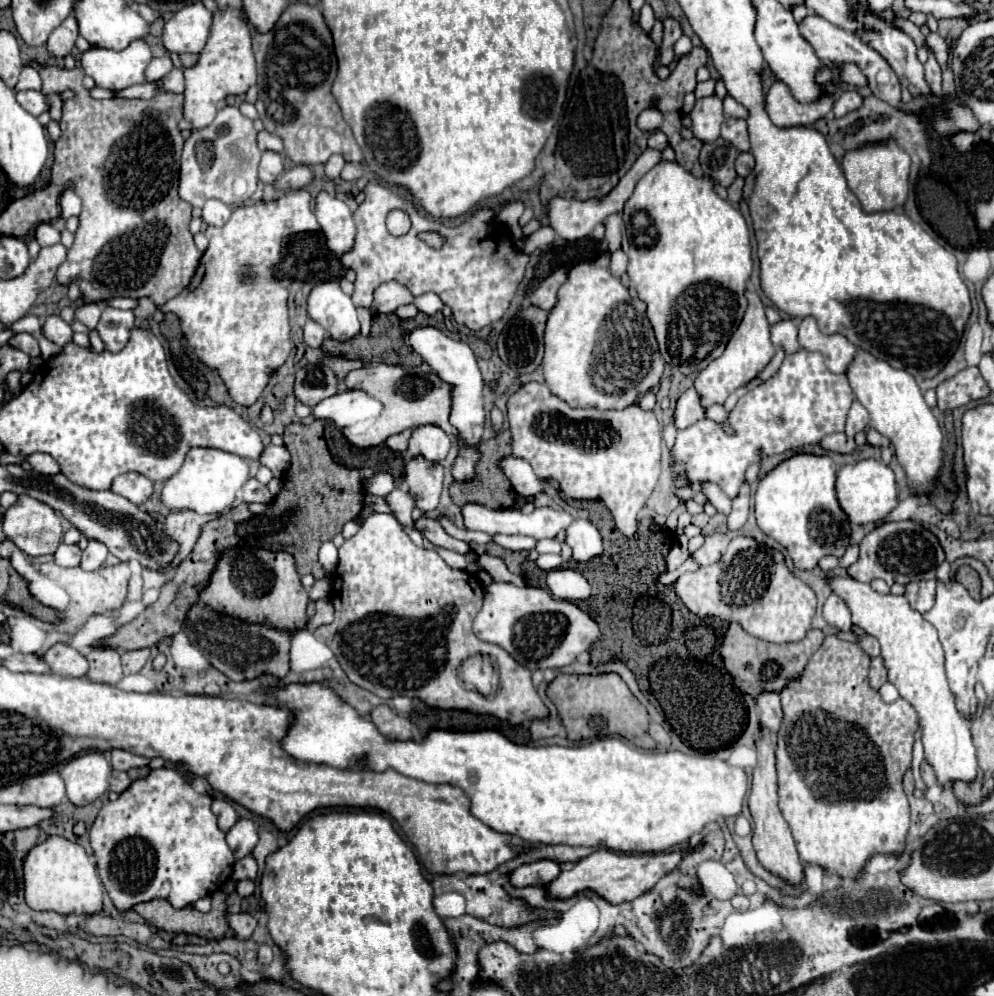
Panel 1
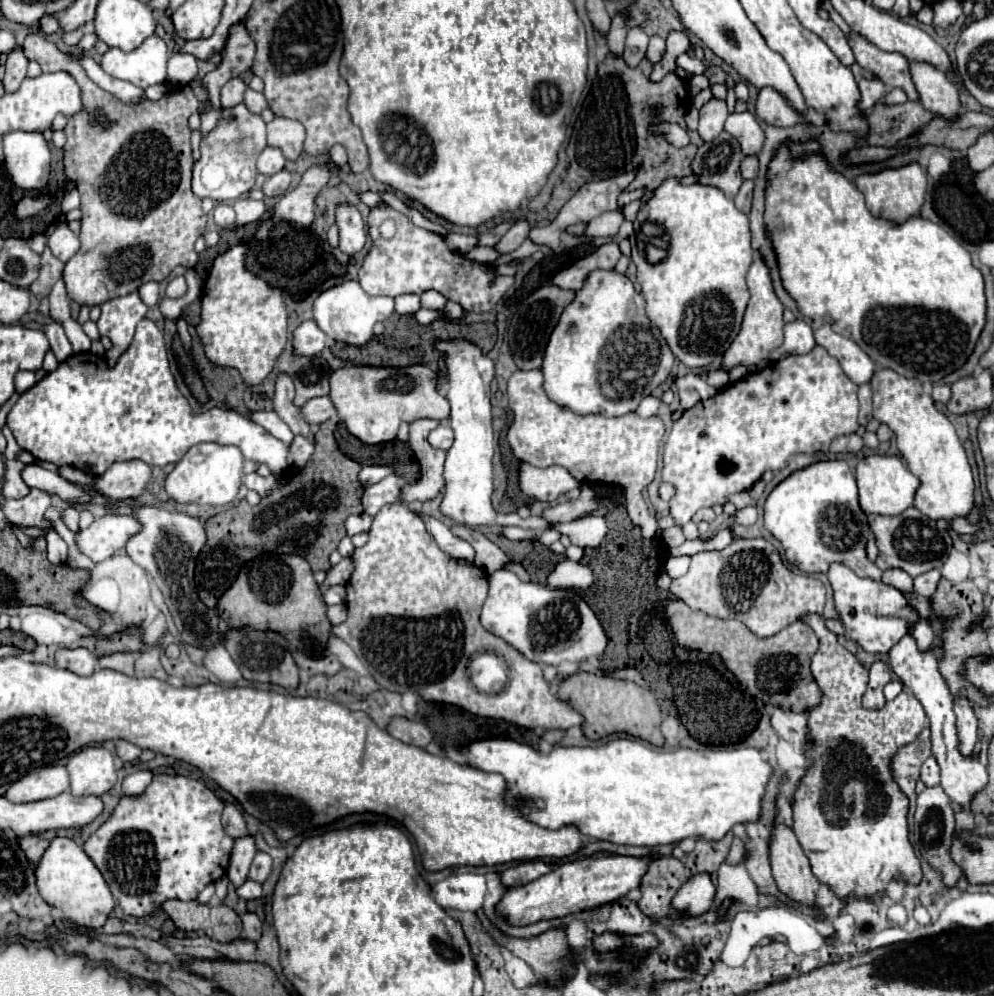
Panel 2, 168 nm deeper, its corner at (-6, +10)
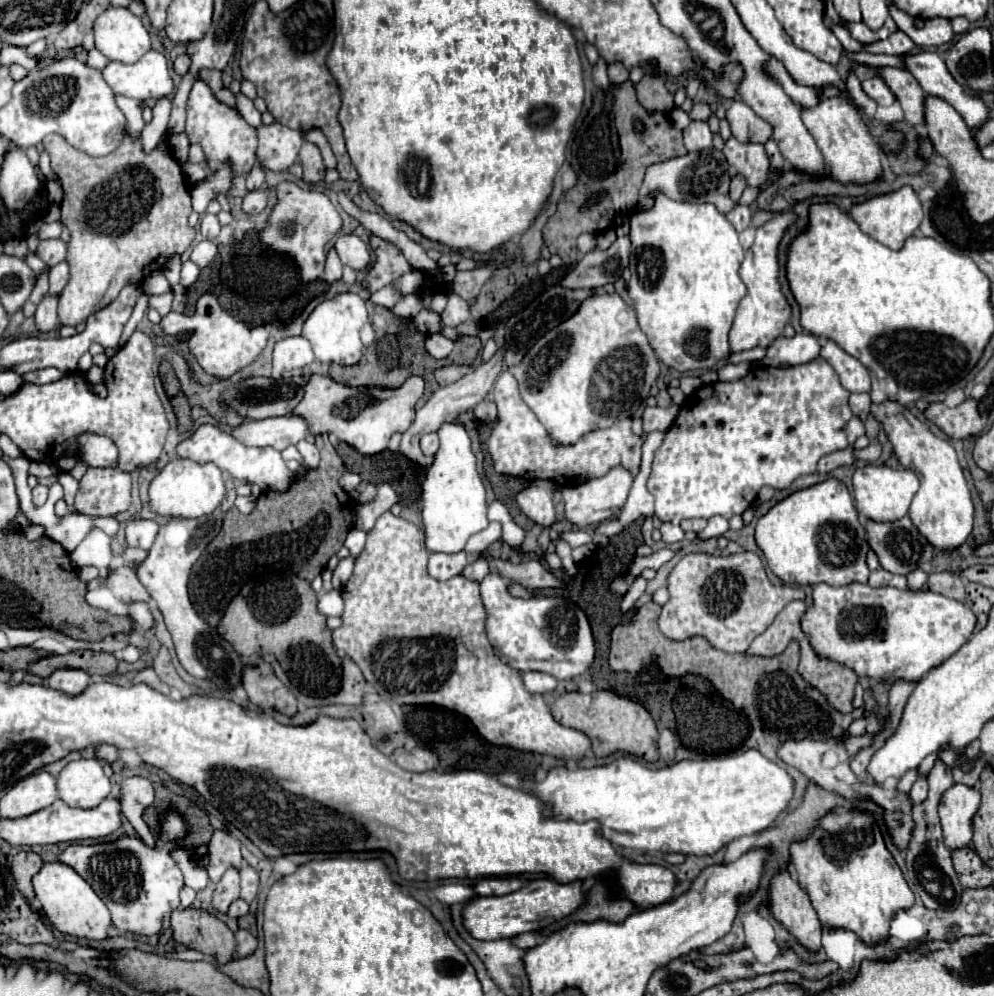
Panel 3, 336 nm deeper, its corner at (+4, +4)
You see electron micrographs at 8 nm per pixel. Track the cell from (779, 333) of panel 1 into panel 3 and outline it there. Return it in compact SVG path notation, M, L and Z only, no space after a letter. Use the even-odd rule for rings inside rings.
M796 334L794 338L778 338L768 348L768 354L760 364L764 366L794 366L808 364L820 356L820 340L812 334Z

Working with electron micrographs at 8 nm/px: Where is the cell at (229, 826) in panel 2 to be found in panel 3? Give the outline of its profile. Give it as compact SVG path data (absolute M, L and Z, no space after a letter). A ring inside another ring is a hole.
M216 830L212 834L212 840L208 844L210 848L210 866L208 866L208 876L216 884L222 874L228 868L240 868L242 866L242 854L240 854L240 842L222 830Z

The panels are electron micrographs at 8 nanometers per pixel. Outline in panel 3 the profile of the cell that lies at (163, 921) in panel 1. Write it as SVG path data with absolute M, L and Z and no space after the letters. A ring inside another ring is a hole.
M186 908L174 910L170 922L174 930L174 940L178 944L200 950L202 954L210 954L218 960L218 964L226 964L234 958L234 932L218 918L202 910Z

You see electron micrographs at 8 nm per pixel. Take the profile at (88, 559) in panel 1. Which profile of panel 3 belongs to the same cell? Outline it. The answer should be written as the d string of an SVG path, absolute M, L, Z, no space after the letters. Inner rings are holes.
M132 520L126 528L126 542L132 548L148 550L156 540L158 530L160 524L156 520Z

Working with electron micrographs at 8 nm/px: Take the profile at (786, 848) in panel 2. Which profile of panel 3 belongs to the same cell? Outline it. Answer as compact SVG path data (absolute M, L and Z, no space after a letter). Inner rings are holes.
M780 872L770 884L770 912L796 938L800 946L818 952L822 942L822 926L808 894L792 880L788 872Z

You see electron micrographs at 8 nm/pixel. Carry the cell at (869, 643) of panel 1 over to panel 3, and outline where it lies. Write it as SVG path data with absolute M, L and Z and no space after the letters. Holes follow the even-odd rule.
M816 584L812 592L812 606L806 608L800 626L808 632L810 644L820 658L844 664L852 668L858 676L876 680L876 682L918 682L932 668L940 666L952 654L956 654L970 638L976 616L974 612L952 598L946 598L928 590L898 590L898 588L872 588L868 584L848 584L840 588L832 588L828 584Z

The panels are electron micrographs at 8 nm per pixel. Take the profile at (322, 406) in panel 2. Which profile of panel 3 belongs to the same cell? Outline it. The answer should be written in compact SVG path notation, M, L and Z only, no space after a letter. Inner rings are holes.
M292 414L268 420L244 420L232 430L232 438L240 440L244 446L272 446L280 452L290 444L298 444L306 436L306 422Z

